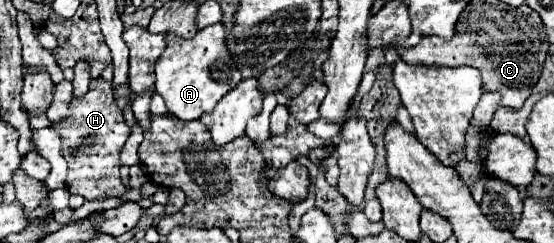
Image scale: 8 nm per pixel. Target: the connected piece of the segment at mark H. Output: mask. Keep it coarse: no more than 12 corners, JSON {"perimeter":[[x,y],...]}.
{"perimeter":[[93,78],[53,128],[67,188],[123,196],[119,152],[131,134],[111,82]]}

